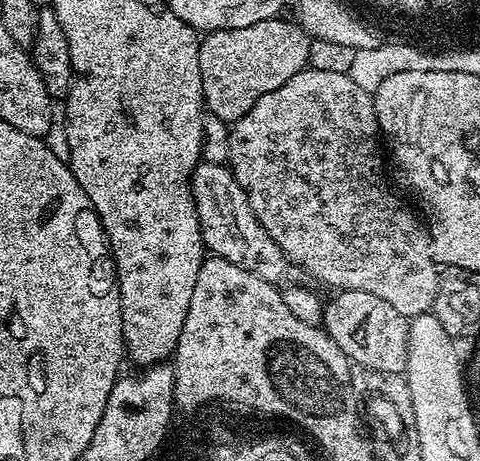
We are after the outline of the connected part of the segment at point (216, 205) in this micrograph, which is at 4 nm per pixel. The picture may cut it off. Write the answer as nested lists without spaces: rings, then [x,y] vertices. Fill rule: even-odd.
[[[201,161],[192,175],[191,188],[204,247],[211,255],[233,262],[279,288],[297,287],[303,281],[303,269],[288,260],[281,247],[266,234],[229,165]]]

